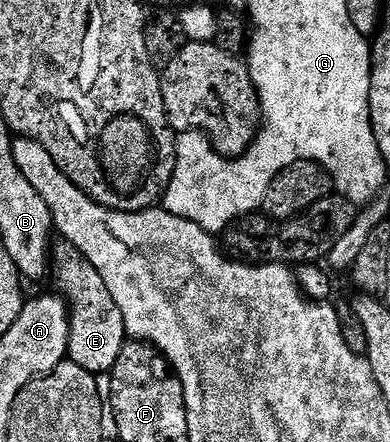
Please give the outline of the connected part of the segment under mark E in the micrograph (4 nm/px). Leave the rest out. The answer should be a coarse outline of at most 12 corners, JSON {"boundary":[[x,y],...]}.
{"boundary":[[73,244],[49,275],[71,312],[70,362],[110,372],[129,336],[101,273]]}

